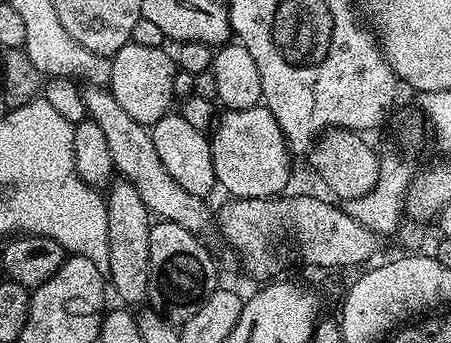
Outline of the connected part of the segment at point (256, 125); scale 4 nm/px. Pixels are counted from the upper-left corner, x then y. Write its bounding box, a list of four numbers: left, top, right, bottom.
[210,104,292,199]

